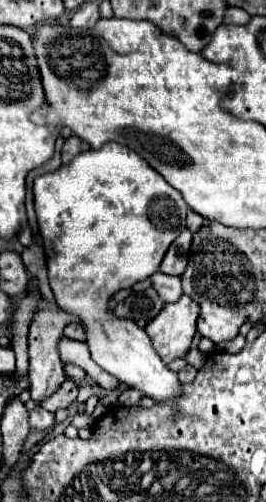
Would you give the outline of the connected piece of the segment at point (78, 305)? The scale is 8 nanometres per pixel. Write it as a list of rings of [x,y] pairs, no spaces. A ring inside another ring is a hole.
[[[106,143],[102,149],[90,149],[78,153],[74,161],[62,165],[52,173],[44,173],[34,179],[34,209],[38,217],[40,235],[44,241],[50,287],[56,305],[62,311],[78,315],[86,329],[86,343],[92,359],[120,383],[144,391],[156,403],[168,403],[180,393],[180,379],[176,371],[170,371],[152,347],[150,337],[144,329],[136,327],[130,319],[112,317],[108,303],[120,289],[132,287],[134,283],[150,277],[158,271],[170,243],[186,229],[186,201],[154,171],[138,153],[132,149]]]

